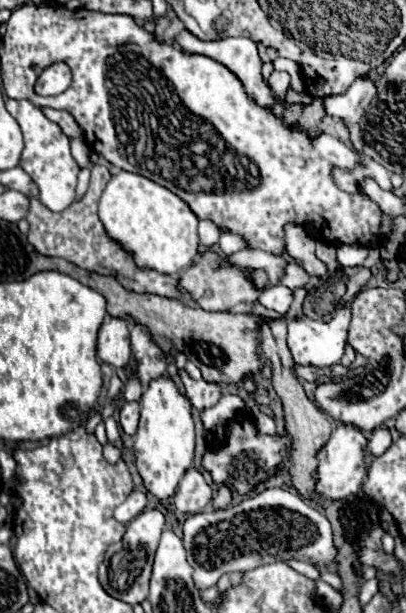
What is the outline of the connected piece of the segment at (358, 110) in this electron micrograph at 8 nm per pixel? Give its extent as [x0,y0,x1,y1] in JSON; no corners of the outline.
[324,77,376,127]

